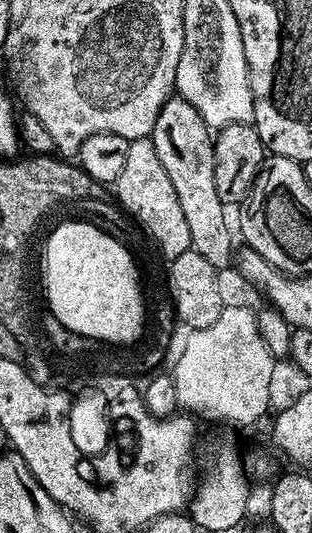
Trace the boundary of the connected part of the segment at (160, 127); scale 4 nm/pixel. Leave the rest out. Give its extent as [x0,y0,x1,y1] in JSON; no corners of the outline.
[149,94,233,270]

